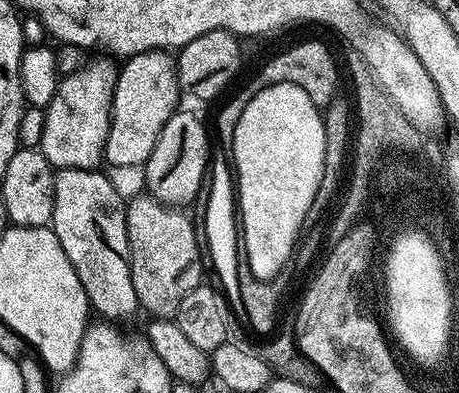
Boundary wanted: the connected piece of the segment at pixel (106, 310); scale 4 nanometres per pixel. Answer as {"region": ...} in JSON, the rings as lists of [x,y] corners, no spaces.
{"region":[[[99,169],[57,173],[50,228],[58,236],[58,244],[62,244],[62,252],[66,252],[70,264],[74,264],[78,280],[82,280],[89,307],[104,317],[101,319],[116,324],[119,318],[137,313],[138,303],[128,255],[126,198],[100,173]]]}

